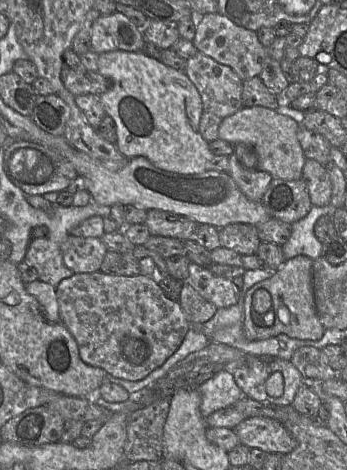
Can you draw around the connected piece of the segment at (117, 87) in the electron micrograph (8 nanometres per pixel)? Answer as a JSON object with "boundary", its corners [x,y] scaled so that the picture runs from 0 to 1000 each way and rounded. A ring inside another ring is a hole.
{"boundary":[[[334,106],[282,117],[280,153],[317,172],[314,189],[288,202],[288,213],[305,245],[331,260],[334,313],[354,332],[366,338],[409,332],[452,357],[504,368],[594,364],[594,349],[617,330],[602,317],[602,302],[573,281],[585,221],[571,191],[530,151],[493,145],[406,109]]]}

